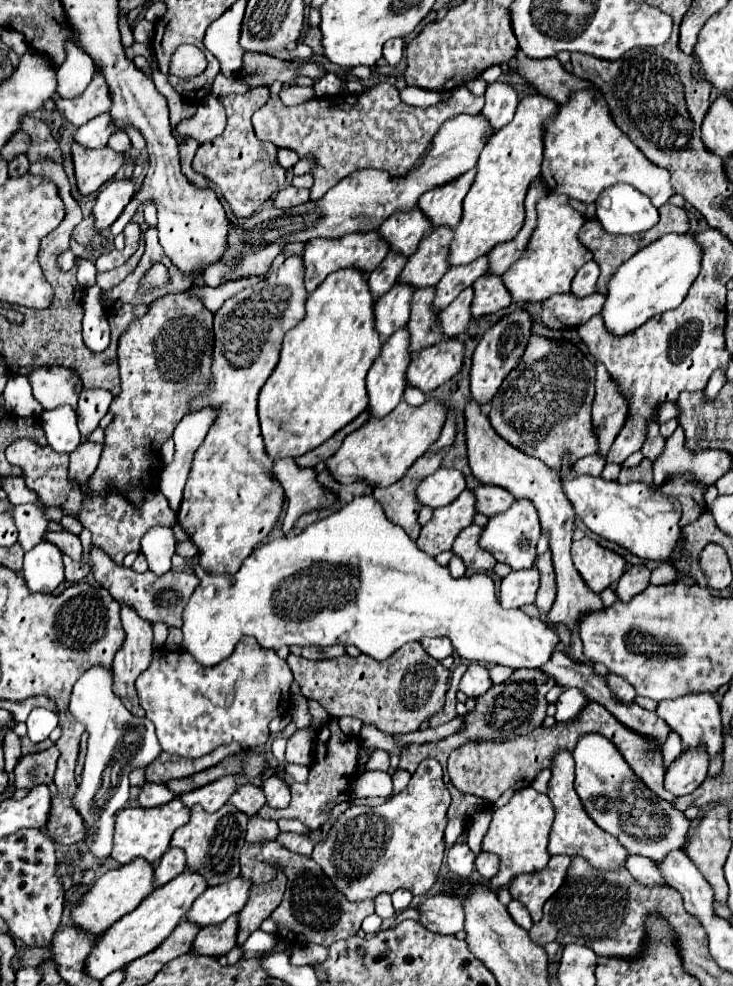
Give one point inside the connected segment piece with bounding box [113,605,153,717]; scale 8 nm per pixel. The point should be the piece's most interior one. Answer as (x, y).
(134, 658)

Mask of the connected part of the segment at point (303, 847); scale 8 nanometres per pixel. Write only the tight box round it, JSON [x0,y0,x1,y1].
[277,831,325,855]

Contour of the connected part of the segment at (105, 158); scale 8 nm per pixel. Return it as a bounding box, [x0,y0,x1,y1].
[71,145,125,195]

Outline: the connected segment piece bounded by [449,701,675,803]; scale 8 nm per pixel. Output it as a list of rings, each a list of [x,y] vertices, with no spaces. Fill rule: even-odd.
[[[589,701],[575,719],[571,719],[563,725],[553,725],[549,729],[543,729],[543,727],[533,729],[531,733],[527,733],[527,737],[517,737],[511,741],[483,741],[483,743],[467,741],[463,747],[453,751],[449,757],[451,783],[463,793],[471,793],[489,803],[495,803],[499,799],[499,795],[503,795],[507,789],[519,791],[519,789],[525,789],[527,785],[531,785],[535,775],[541,769],[551,765],[551,759],[557,751],[573,751],[577,745],[577,739],[587,733],[603,733],[609,741],[613,741],[617,745],[617,749],[623,753],[629,767],[657,797],[661,797],[665,801],[675,801],[675,795],[671,797],[671,793],[665,791],[665,787],[663,787],[665,769],[663,769],[661,747],[653,739],[641,737],[639,733],[633,733],[627,727],[623,727],[603,705],[593,703],[593,701]],[[651,765],[661,767],[661,769],[647,769]]]

